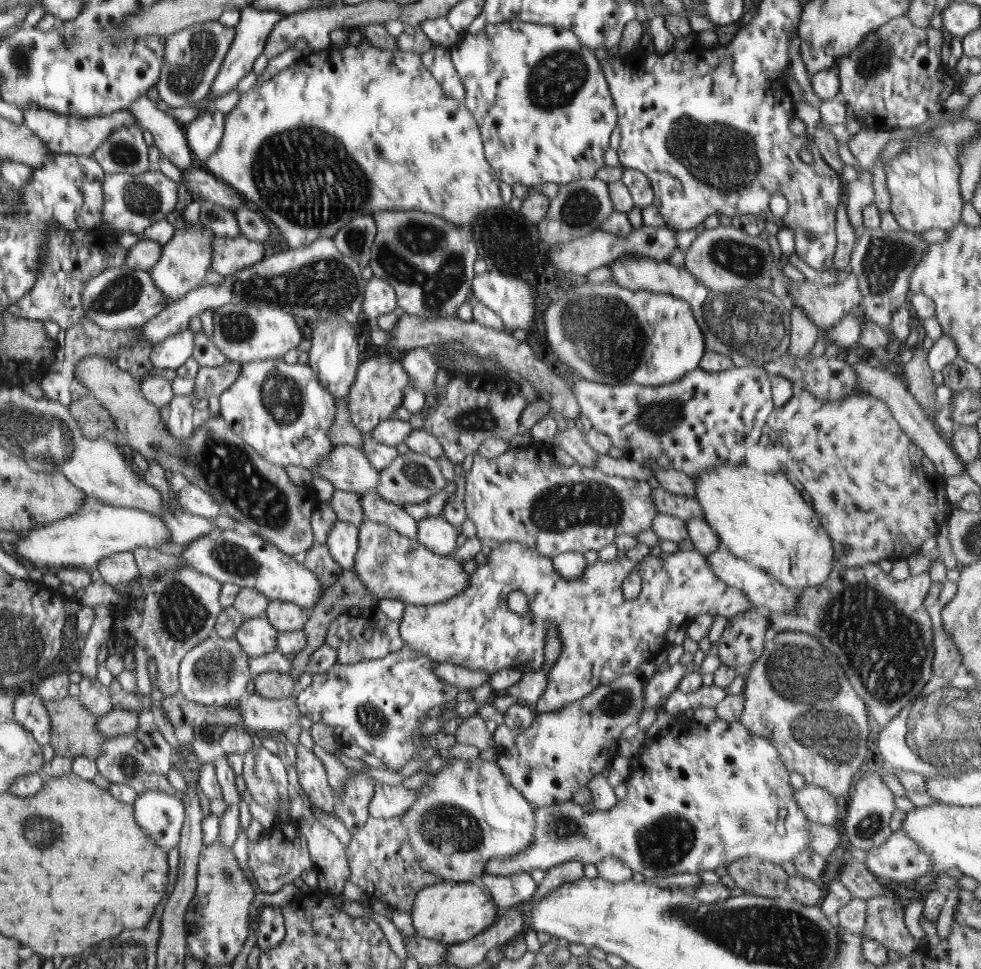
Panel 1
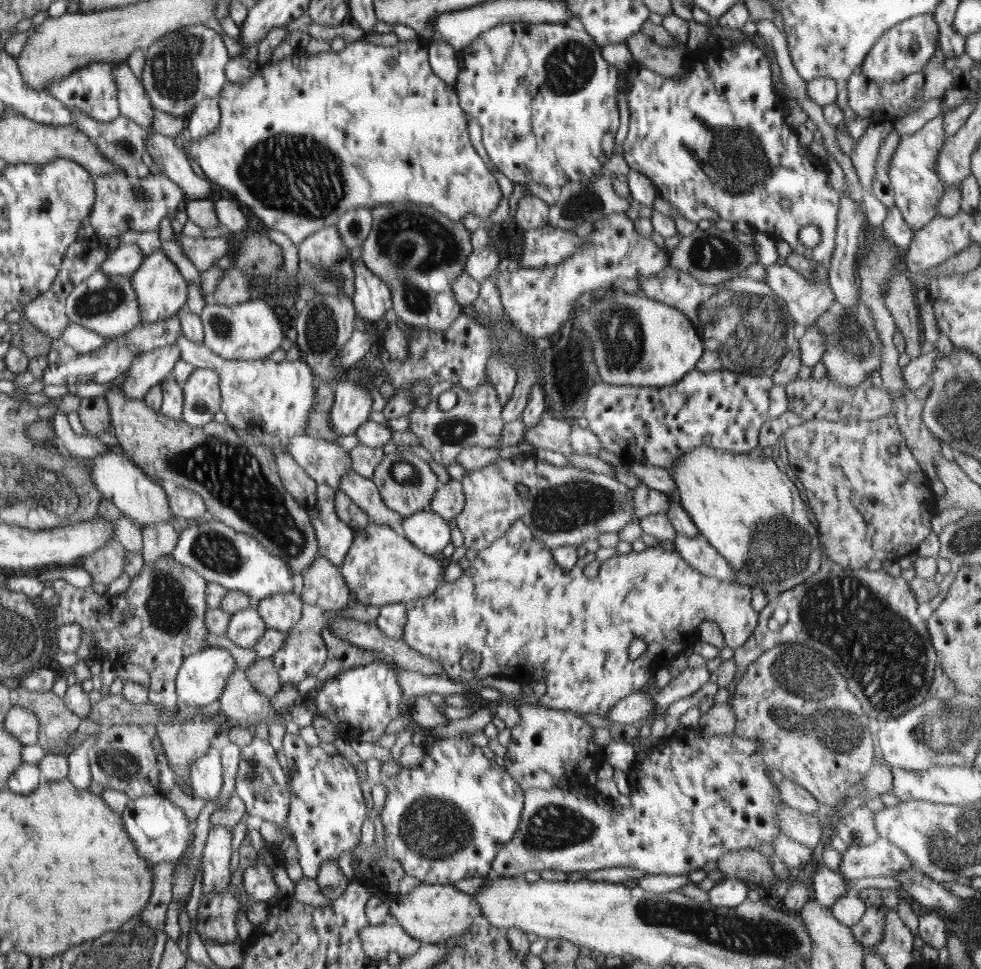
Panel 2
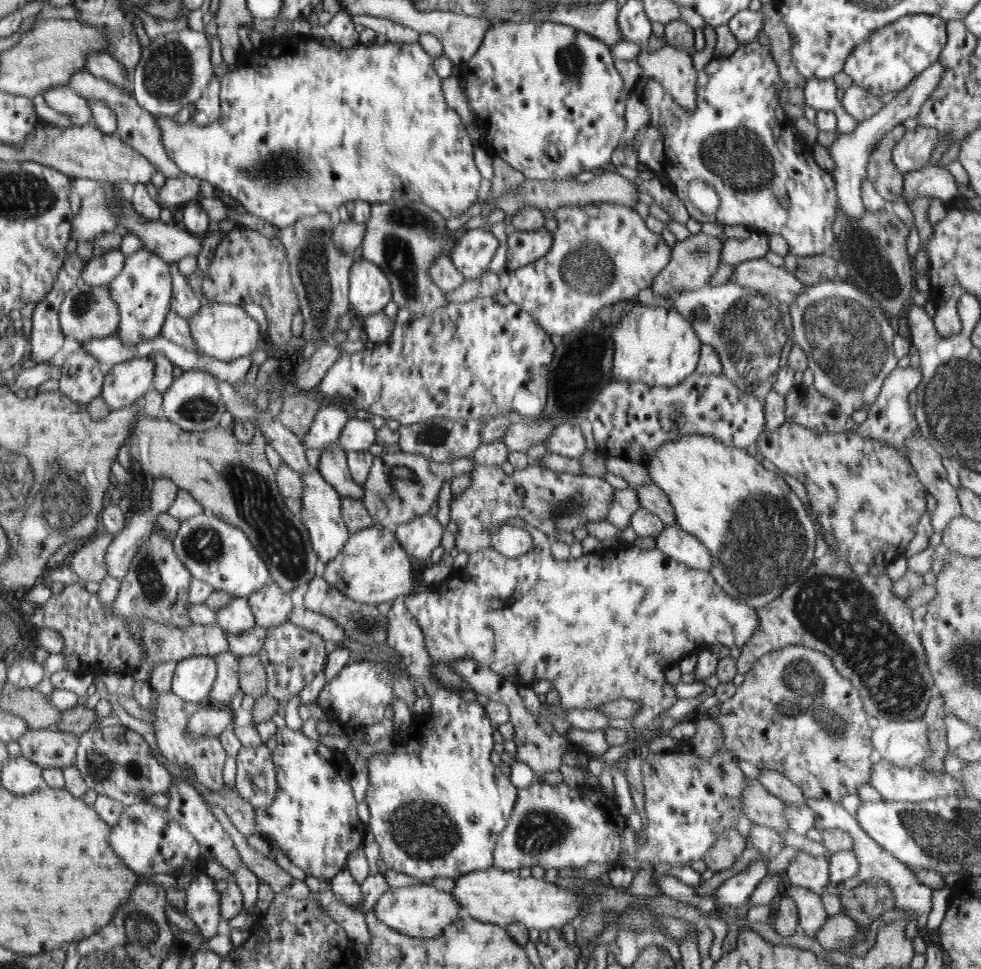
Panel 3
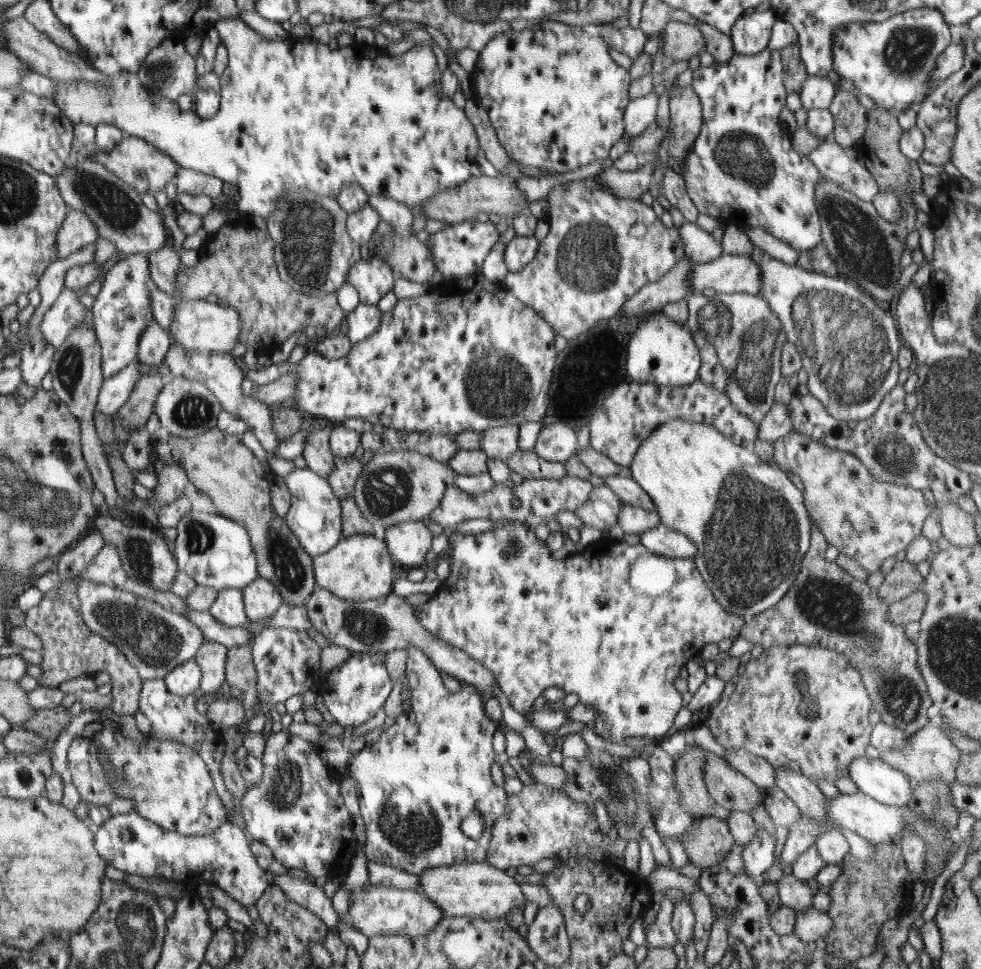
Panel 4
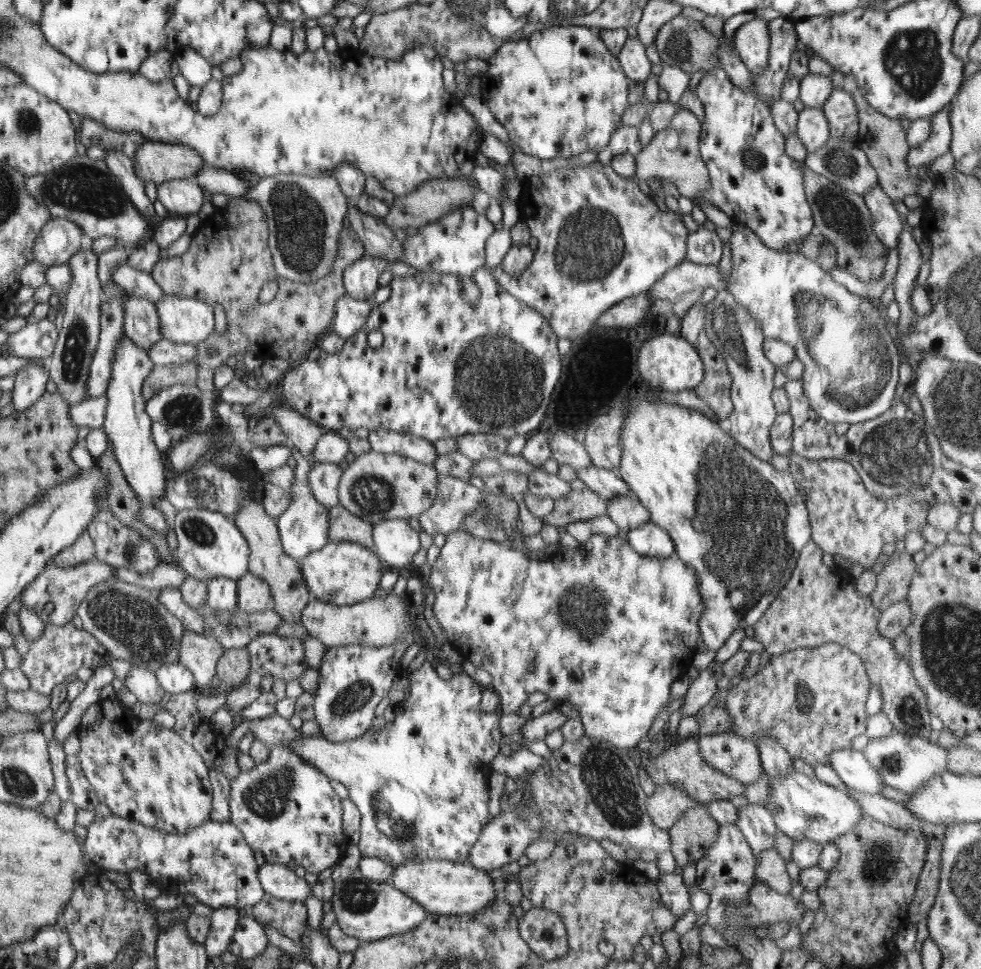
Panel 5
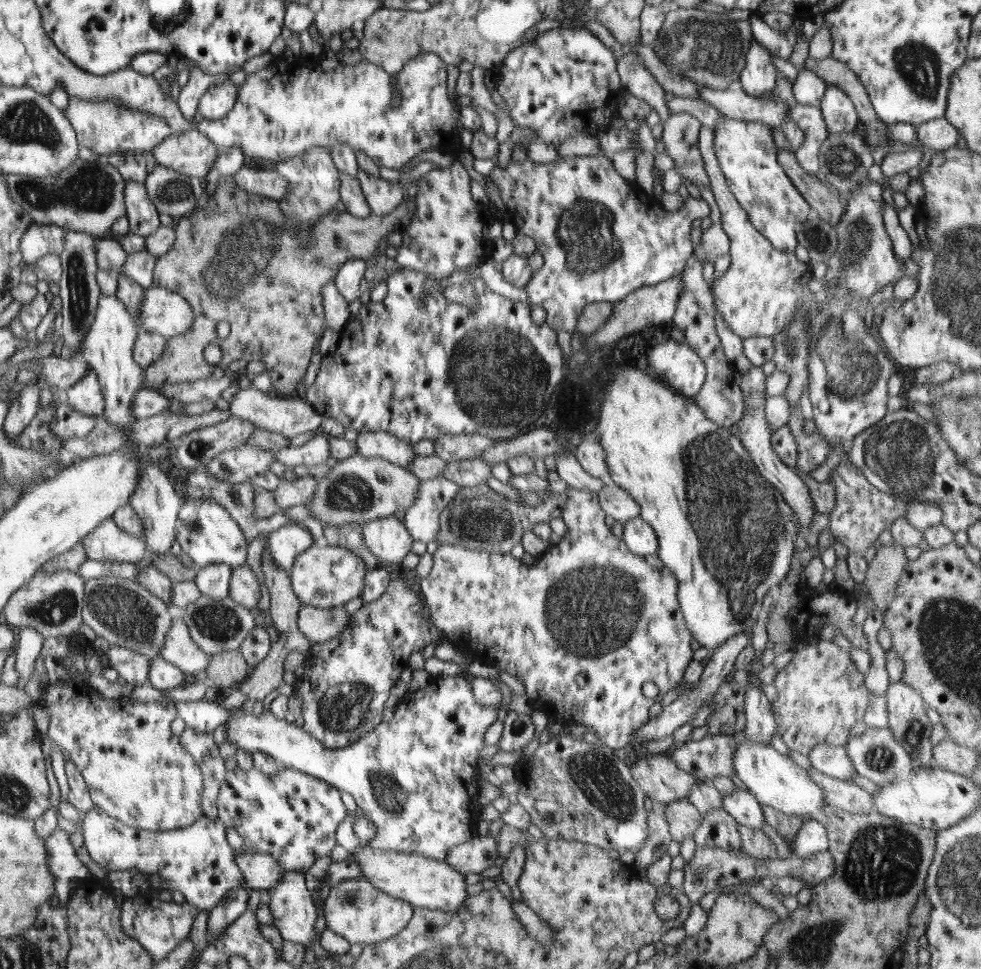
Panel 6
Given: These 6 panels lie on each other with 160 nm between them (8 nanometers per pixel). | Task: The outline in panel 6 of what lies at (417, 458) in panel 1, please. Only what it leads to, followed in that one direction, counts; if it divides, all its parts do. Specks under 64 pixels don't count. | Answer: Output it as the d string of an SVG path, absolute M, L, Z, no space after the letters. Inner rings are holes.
M359 452L341 460L328 475L317 481L313 500L306 506L322 524L338 526L364 524L392 516L398 510L409 510L415 503L421 483L410 469L380 457L365 457Z

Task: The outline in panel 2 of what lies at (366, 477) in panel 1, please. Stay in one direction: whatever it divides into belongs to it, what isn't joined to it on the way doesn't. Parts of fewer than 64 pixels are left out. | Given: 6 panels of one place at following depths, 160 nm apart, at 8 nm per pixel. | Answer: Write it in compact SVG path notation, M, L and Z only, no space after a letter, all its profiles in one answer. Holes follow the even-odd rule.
M306 434L289 440L288 453L318 485L338 489L343 476L353 468L350 453L338 443Z

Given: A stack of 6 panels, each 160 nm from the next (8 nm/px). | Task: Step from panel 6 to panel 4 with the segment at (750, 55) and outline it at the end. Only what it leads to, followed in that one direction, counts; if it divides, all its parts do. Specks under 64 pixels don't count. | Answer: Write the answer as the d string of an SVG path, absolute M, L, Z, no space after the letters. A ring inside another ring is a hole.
M772 10L754 11L752 14L744 14L736 19L730 34L734 52L755 55L766 49L776 20L775 12Z

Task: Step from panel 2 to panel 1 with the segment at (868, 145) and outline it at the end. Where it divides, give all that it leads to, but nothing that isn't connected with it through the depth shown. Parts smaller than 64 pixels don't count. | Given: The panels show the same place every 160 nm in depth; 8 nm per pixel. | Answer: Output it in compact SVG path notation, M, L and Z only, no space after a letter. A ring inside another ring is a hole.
M859 168L858 179L847 184L847 215L850 224L854 227L856 238L862 236L863 208L873 202L874 187L871 172L868 168Z

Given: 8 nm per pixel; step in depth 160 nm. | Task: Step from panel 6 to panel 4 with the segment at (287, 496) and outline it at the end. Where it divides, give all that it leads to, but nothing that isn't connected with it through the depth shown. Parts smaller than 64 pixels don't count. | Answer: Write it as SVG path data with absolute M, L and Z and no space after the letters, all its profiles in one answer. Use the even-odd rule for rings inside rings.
M355 456L335 457L335 467L332 469L330 476L326 476L326 478L340 500L352 495L357 476L362 472L362 469L363 464Z

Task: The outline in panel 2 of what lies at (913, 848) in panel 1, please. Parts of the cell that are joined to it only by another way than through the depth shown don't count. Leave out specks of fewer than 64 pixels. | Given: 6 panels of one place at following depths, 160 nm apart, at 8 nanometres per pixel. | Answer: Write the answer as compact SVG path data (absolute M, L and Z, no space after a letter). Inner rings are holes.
M883 838L869 845L848 846L842 854L840 874L848 880L866 876L894 877L901 870L914 867L913 860L899 846Z

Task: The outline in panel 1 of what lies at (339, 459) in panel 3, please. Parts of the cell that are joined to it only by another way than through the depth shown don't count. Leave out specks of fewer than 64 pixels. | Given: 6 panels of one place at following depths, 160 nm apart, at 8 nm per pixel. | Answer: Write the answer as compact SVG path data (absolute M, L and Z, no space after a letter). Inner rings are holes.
M376 489L361 493L360 498L366 520L388 525L410 539L417 538L417 520L402 507L384 500Z

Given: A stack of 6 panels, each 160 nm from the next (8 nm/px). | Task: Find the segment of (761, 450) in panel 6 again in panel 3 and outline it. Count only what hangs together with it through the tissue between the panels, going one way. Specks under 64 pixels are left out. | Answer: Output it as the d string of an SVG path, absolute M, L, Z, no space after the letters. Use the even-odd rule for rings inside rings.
M730 281L717 286L705 285L696 290L684 290L671 298L674 309L693 327L700 343L716 350L723 366L721 374L728 377L740 390L753 392L762 400L772 390L776 373L788 361L789 350L794 346L793 326L788 309L774 296L744 288Z

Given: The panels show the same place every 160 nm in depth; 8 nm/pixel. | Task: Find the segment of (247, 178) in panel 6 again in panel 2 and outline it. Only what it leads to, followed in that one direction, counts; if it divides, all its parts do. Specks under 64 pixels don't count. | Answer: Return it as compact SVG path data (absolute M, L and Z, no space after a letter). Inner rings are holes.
M114 171L95 177L97 199L91 214L90 225L102 239L120 237L127 230L146 232L154 230L168 214L183 206L183 190L164 173L150 173L144 178L134 172Z

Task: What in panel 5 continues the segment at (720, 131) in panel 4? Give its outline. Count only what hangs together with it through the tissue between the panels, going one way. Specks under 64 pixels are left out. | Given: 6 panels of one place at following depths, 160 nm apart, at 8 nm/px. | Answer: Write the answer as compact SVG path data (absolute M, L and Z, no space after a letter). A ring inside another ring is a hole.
M785 17L769 20L770 35L769 59L767 67L760 76L752 74L754 86L749 91L743 91L732 84L723 67L714 67L698 82L695 93L703 104L704 116L701 124L699 151L706 163L709 174L708 190L699 192L692 200L711 202L725 212L733 221L742 222L751 228L768 248L784 250L789 244L799 244L815 227L813 212L806 198L803 170L800 161L788 157L784 151L783 134L776 128L767 98L780 96L786 76L789 74L789 64L792 53L796 50L798 34L794 28L795 22Z

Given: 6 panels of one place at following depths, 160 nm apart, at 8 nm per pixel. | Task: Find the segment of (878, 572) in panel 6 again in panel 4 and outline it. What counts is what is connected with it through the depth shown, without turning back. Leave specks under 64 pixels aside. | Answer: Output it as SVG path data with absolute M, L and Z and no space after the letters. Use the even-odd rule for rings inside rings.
M907 560L898 561L885 576L884 581L877 588L879 597L888 604L898 602L907 597L922 584L922 577L916 566L908 564Z

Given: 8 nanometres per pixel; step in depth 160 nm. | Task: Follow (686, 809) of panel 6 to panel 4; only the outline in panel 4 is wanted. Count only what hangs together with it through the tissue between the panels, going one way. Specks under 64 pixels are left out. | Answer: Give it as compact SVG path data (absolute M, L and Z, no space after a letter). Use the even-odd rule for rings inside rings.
M704 817L690 827L691 839L684 835L682 843L690 862L705 871L722 862L735 845L724 819Z

